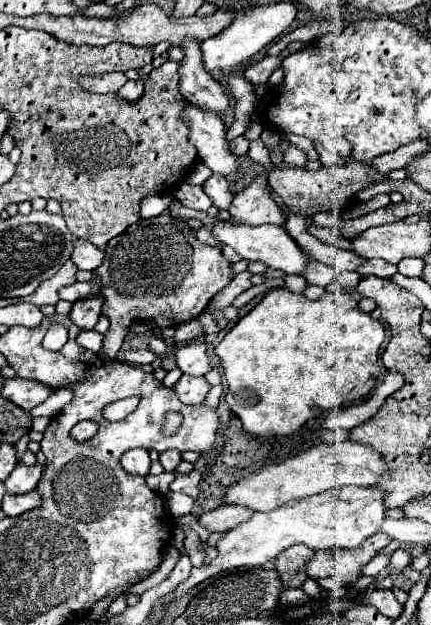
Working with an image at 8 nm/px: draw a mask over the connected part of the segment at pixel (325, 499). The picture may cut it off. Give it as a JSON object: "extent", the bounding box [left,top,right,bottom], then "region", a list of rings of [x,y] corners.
{"extent":[163,487,387,603],"region":[[[345,487],[321,493],[317,497],[309,497],[305,501],[293,501],[293,505],[283,505],[273,511],[257,511],[255,517],[249,519],[249,523],[225,533],[217,543],[219,555],[209,565],[193,569],[191,577],[185,583],[181,583],[173,593],[165,595],[163,601],[171,603],[175,597],[183,595],[197,583],[217,573],[243,567],[263,567],[267,561],[275,559],[277,553],[297,543],[303,543],[315,551],[335,547],[357,549],[363,545],[365,539],[381,531],[381,525],[387,519],[385,511],[385,491],[377,487]]]}

